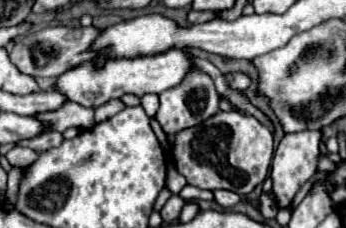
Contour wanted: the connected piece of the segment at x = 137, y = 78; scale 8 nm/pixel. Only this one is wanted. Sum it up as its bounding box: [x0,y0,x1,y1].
[56,50,196,108]

